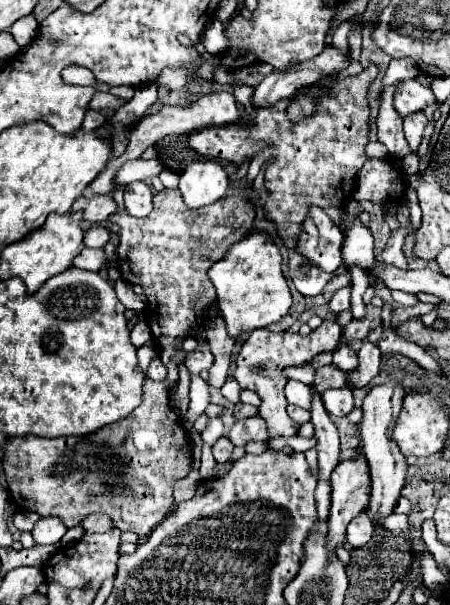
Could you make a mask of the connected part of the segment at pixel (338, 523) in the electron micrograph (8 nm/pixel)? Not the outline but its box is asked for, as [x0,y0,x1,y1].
[326,457,370,555]

